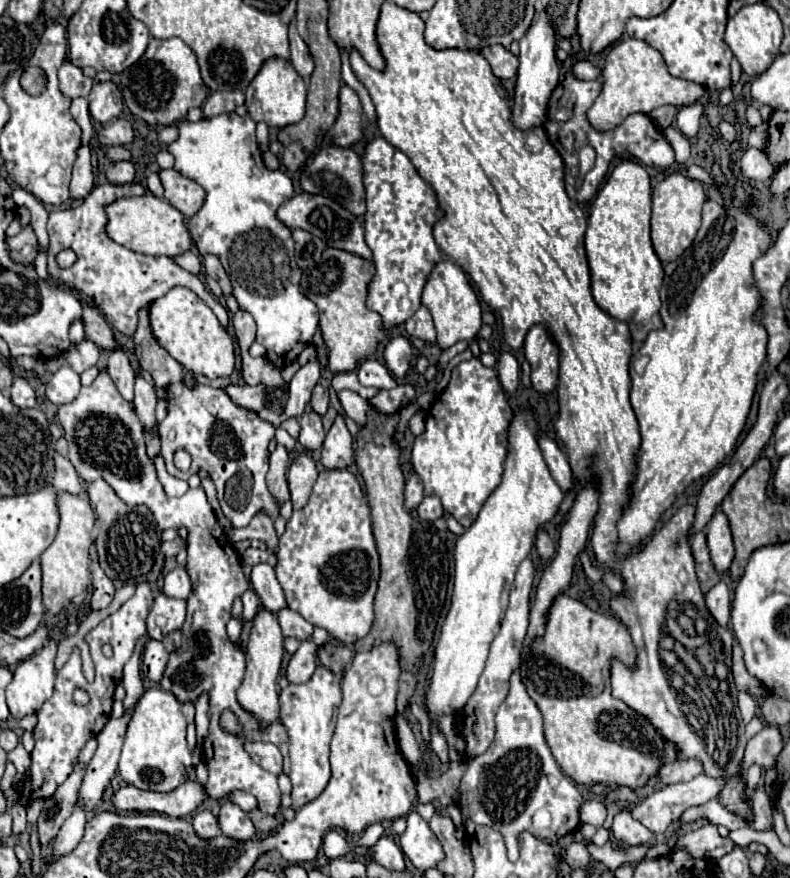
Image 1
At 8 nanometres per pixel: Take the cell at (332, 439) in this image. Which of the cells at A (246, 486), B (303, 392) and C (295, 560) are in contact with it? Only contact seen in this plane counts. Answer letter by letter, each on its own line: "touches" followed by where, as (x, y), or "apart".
A: apart
B: apart
C: touches (336, 468)

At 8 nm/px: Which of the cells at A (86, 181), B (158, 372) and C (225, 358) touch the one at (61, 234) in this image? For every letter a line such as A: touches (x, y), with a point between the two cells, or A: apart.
A: touches (85, 196)
B: touches (137, 319)
C: touches (198, 297)

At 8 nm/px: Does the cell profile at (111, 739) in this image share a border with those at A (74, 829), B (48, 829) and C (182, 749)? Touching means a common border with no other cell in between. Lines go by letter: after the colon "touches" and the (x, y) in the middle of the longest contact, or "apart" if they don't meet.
A: touches (83, 805)
B: touches (85, 768)
C: touches (124, 738)

